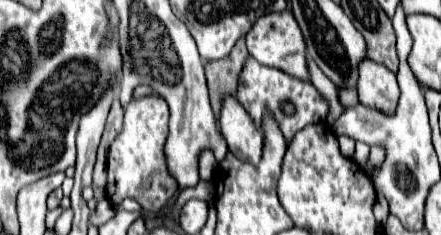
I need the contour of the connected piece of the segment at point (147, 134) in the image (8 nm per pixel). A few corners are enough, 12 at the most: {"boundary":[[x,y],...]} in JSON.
{"boundary":[[131,100],[109,146],[113,204],[157,212],[177,194],[163,146],[167,102]]}

